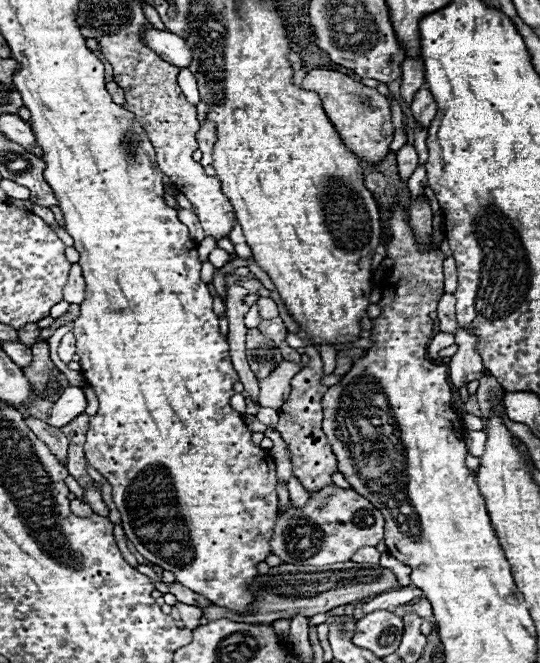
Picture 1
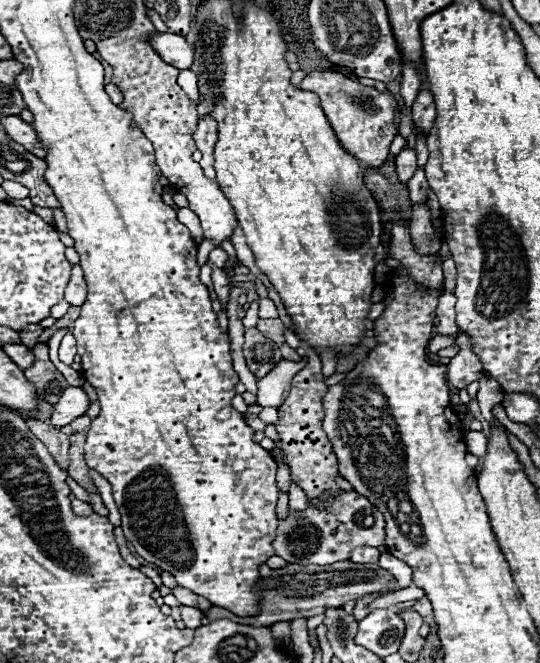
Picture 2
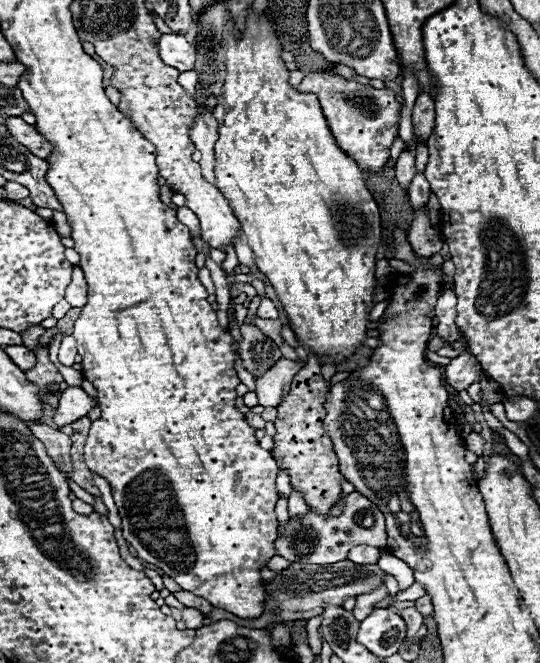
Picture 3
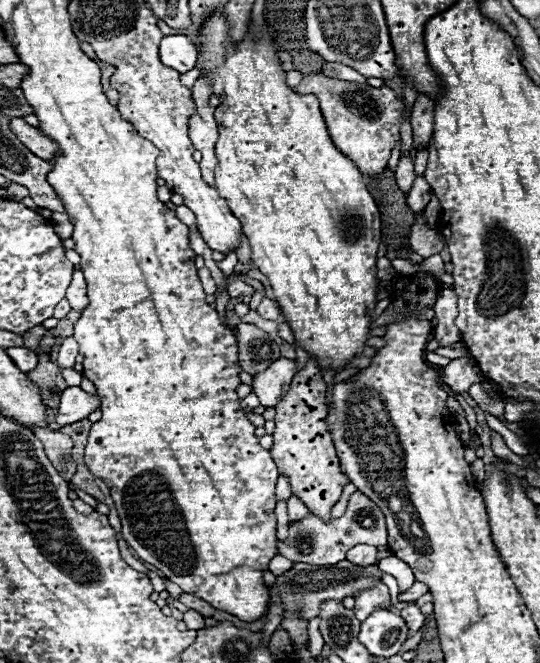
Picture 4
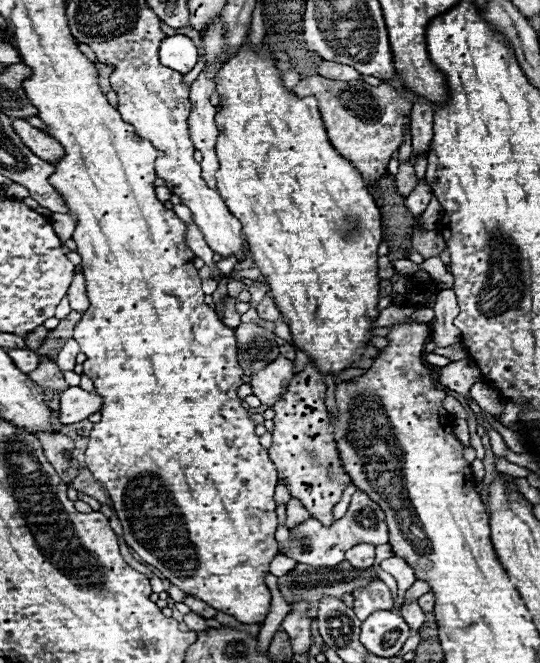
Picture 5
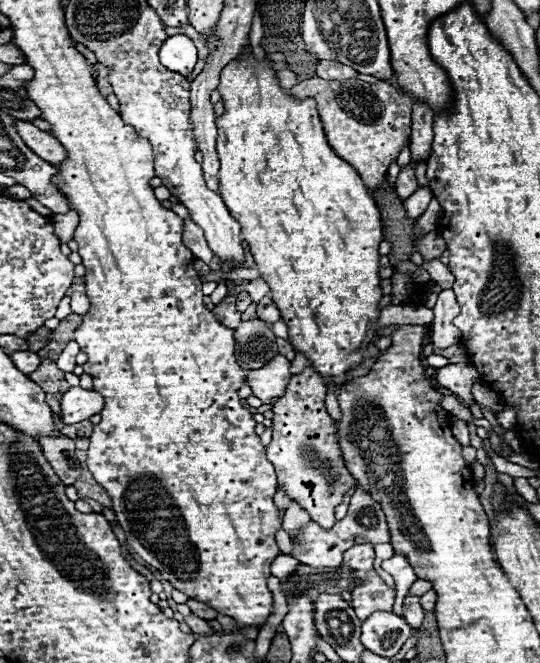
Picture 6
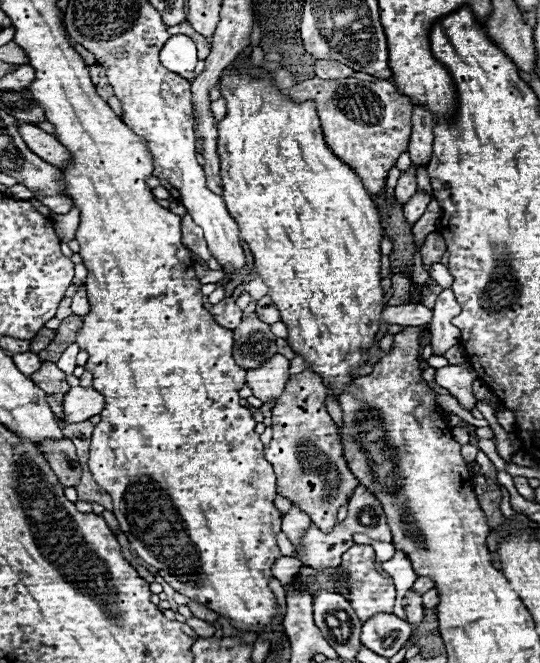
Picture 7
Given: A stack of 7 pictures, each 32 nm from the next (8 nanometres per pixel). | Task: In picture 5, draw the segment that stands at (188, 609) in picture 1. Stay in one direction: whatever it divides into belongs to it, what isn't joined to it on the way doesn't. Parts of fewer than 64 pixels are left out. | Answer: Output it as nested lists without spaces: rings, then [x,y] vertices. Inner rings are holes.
[[[194,612],[186,614],[186,616],[184,616],[184,622],[186,622],[186,624],[188,624],[188,628],[190,628],[190,630],[194,630],[194,632],[206,632],[206,628],[208,628],[206,620],[204,620],[204,618],[200,618],[200,616],[198,616],[198,614],[194,614]]]

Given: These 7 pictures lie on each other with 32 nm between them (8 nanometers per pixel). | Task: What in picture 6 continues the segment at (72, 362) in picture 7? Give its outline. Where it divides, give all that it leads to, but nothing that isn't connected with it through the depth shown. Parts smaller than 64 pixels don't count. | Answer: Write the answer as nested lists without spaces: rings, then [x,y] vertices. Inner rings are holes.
[[[68,342],[68,346],[64,348],[64,352],[60,354],[60,358],[56,360],[58,368],[64,370],[64,372],[72,372],[74,366],[76,366],[76,354],[78,354],[78,352],[80,352],[78,344],[76,344],[76,342]]]

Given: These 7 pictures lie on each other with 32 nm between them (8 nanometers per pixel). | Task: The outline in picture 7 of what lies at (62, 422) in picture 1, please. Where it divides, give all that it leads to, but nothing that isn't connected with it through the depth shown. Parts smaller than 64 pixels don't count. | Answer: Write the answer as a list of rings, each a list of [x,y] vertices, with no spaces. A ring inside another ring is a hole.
[[[72,386],[64,396],[64,422],[84,422],[104,410],[104,396],[94,388]]]

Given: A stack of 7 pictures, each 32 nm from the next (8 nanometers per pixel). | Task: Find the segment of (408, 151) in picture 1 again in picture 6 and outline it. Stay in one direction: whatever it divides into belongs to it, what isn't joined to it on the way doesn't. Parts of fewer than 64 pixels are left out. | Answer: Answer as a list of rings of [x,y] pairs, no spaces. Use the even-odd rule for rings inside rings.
[[[406,166],[400,170],[400,176],[396,180],[396,194],[398,198],[404,202],[408,200],[414,192],[416,192],[418,184],[416,184],[416,176],[414,176],[414,168],[412,166]]]

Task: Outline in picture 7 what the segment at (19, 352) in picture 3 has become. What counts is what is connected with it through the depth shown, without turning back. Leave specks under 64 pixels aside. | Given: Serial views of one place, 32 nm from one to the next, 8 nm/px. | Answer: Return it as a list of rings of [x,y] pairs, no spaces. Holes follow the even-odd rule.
[[[24,352],[24,354],[12,356],[12,358],[14,358],[14,364],[20,368],[20,372],[26,374],[26,376],[32,376],[42,366],[42,360],[34,352]]]

